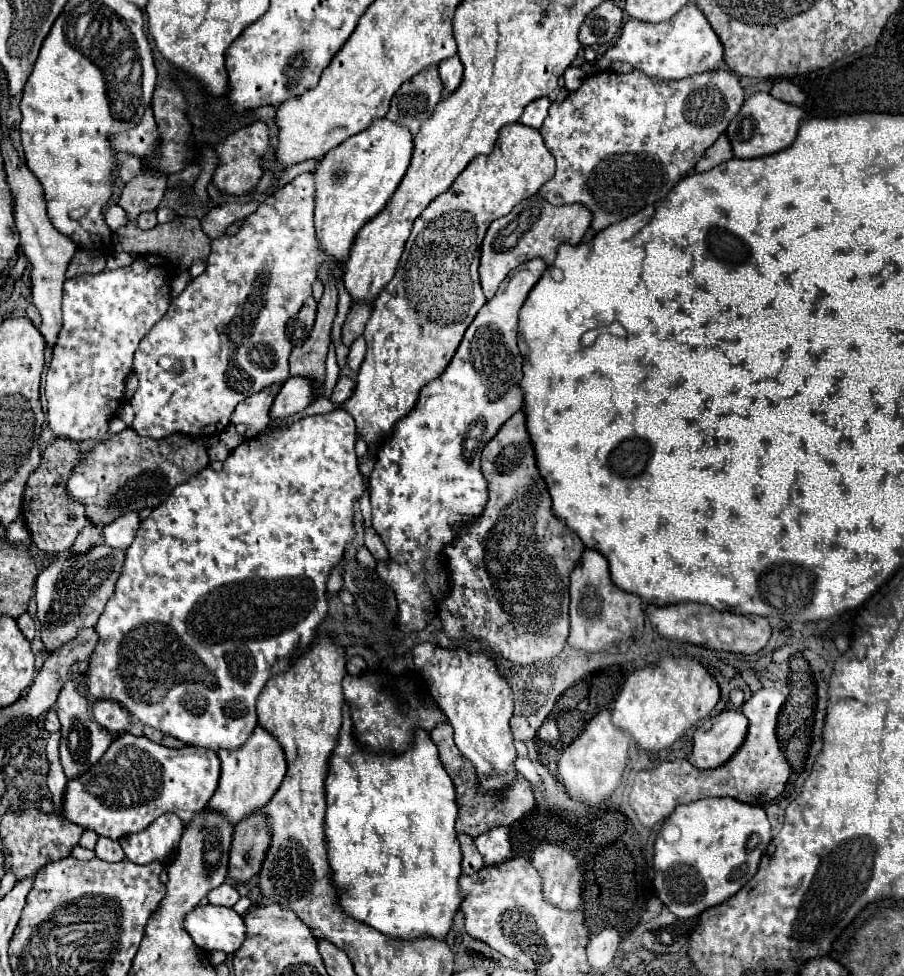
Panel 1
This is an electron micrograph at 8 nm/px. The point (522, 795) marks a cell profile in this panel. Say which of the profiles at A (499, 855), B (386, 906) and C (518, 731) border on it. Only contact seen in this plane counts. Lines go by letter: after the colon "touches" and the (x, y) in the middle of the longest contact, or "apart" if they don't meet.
A: touches (492, 827)
B: touches (450, 779)
C: apart

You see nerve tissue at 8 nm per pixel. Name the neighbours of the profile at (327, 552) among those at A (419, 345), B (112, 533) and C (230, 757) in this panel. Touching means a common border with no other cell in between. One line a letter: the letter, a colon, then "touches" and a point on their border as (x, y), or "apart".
A: touches (351, 416)
B: touches (134, 536)
C: touches (240, 744)

